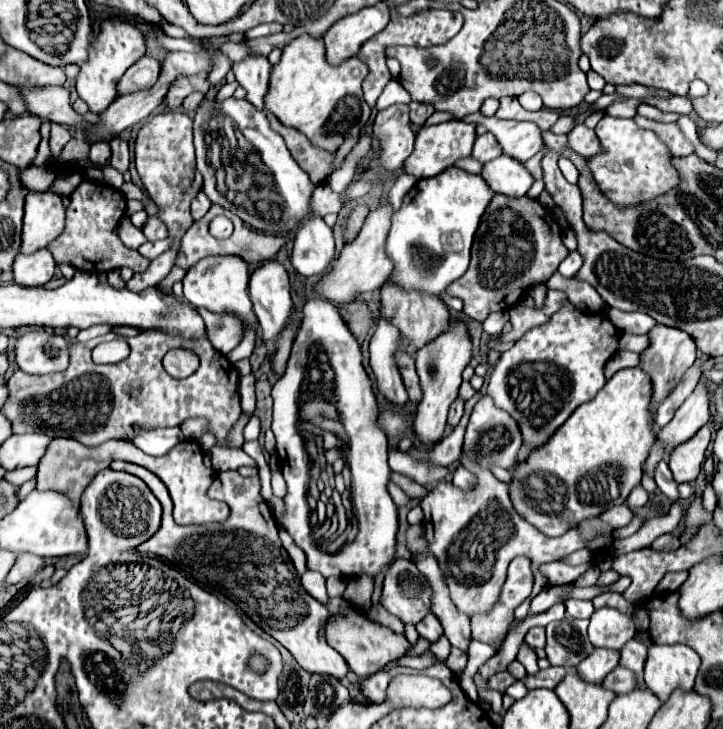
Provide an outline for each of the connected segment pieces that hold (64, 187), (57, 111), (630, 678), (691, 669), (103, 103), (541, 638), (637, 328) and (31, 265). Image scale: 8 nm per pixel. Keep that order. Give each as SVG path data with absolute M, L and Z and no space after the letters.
M73 171L73 173L65 175L63 179L55 179L55 183L51 185L51 191L59 193L59 195L71 195L81 181L83 181L81 171Z
M37 87L37 89L23 89L19 91L25 97L29 113L41 117L43 121L59 123L67 129L85 129L87 121L79 115L69 103L69 91L65 87Z
M615 667L615 671L611 671L611 675L607 675L607 679L603 681L603 685L611 691L619 693L629 693L631 689L635 689L635 675L631 675L631 671L627 671L625 667Z
M651 645L643 669L645 685L661 699L667 701L671 691L681 687L693 689L701 659L687 645Z
M105 21L101 33L89 47L89 59L81 65L77 75L77 93L89 105L91 113L103 113L119 95L117 83L123 73L145 53L145 35L127 21Z
M533 627L525 635L525 643L533 649L545 649L545 627Z
M609 309L607 317L621 333L631 333L631 335L645 335L657 323L645 313L625 313L619 309Z
M39 249L31 255L17 255L13 263L13 279L23 287L39 287L53 279L55 259L49 249Z

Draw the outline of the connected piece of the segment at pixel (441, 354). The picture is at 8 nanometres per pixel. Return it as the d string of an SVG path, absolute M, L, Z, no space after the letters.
M451 319L447 331L441 333L431 343L427 343L423 349L419 349L415 359L417 359L417 375L421 379L423 399L417 407L413 429L423 443L435 443L443 437L449 405L457 399L457 391L461 385L461 373L473 359L473 345L471 345L469 327L465 325L465 321Z

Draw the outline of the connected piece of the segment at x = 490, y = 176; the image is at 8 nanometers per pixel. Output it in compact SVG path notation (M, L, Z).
M501 155L485 163L481 175L495 193L509 197L523 197L533 185L533 175L527 171L527 167L509 155Z

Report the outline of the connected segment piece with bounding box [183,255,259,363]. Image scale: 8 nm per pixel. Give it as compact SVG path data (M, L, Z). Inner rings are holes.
M205 257L201 259L195 267L191 267L191 271L185 273L183 277L183 293L185 299L193 305L193 307L203 307L211 313L219 313L219 315L233 315L243 323L243 339L241 343L227 355L231 363L251 357L253 349L255 349L255 337L257 337L257 319L251 307L251 299L247 295L247 283L249 283L249 267L245 261L241 261L239 257Z

